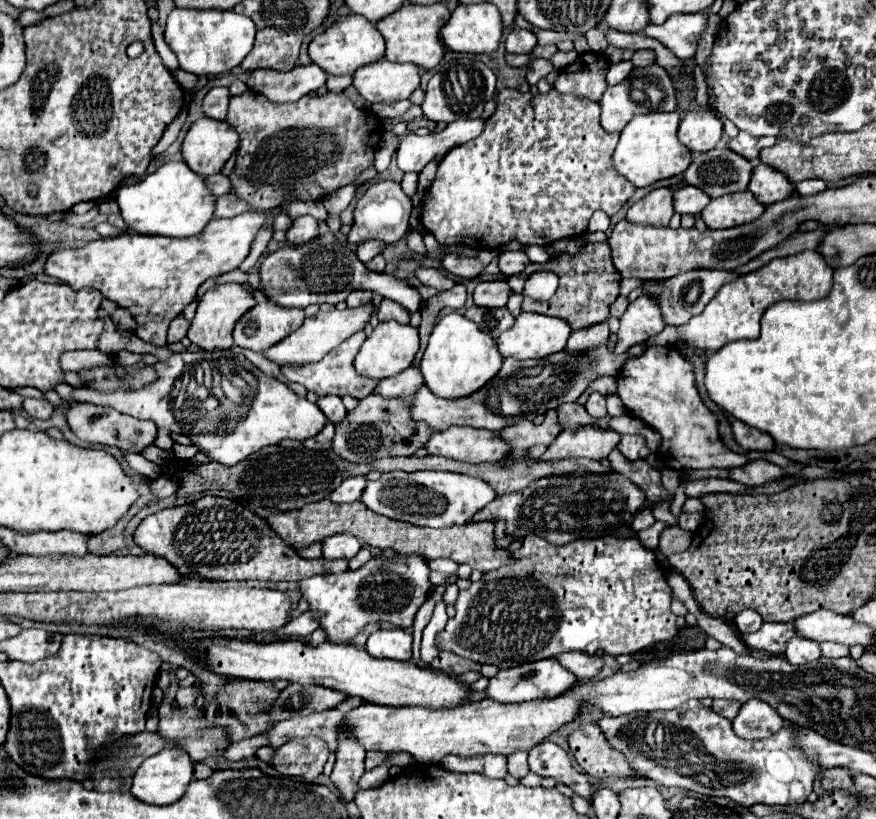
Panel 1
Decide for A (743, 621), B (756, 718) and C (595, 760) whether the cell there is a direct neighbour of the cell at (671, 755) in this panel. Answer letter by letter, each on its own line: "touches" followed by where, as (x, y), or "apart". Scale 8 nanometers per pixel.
A: apart
B: touches (753, 738)
C: touches (616, 749)

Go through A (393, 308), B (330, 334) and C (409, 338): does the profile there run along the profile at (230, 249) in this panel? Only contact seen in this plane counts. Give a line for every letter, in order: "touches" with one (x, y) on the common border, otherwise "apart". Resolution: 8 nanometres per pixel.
A: apart
B: apart
C: apart

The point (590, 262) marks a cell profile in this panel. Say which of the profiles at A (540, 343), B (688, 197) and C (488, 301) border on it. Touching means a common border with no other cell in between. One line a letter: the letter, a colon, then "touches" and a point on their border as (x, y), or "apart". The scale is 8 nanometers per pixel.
A: touches (550, 316)
B: apart
C: touches (508, 286)

